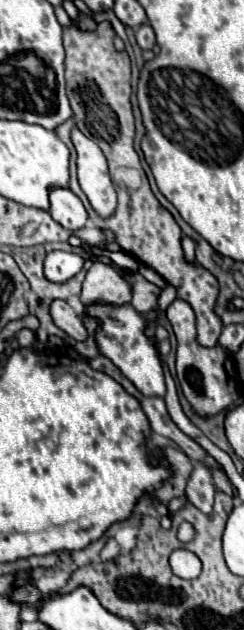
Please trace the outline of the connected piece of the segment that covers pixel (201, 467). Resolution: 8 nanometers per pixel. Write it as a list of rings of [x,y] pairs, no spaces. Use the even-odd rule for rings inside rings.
[[[196,461],[194,469],[192,469],[192,475],[188,479],[188,485],[186,485],[186,499],[194,507],[200,507],[202,513],[211,516],[214,495],[216,495],[216,489],[214,489],[210,467],[202,461]]]

